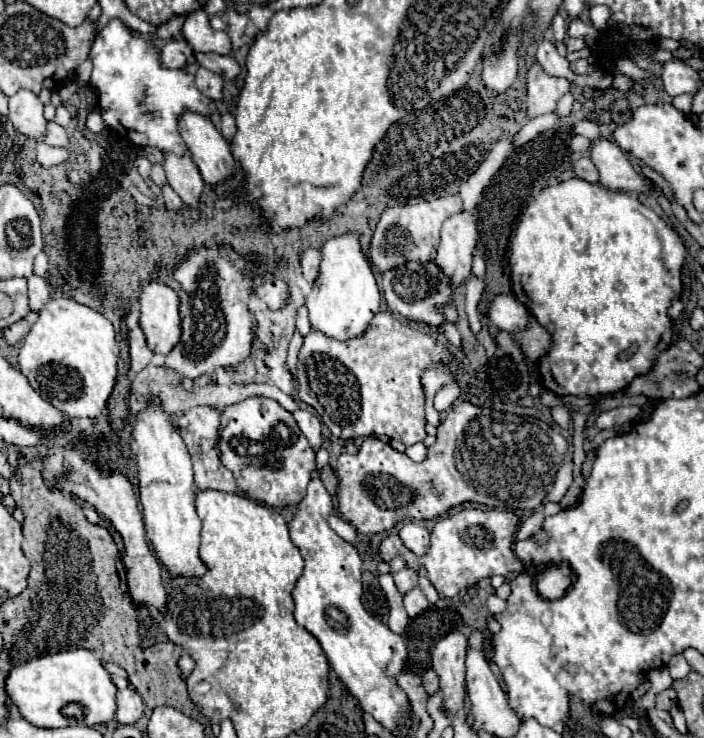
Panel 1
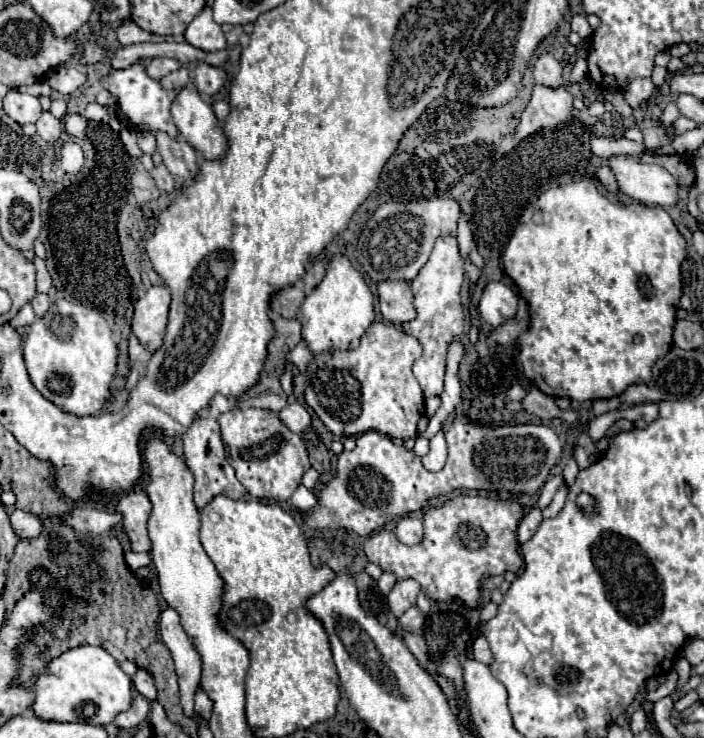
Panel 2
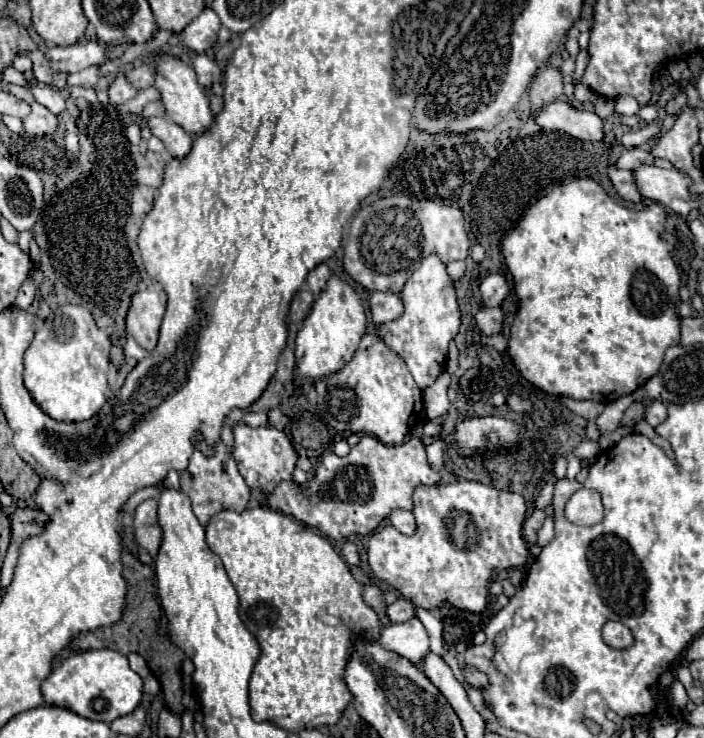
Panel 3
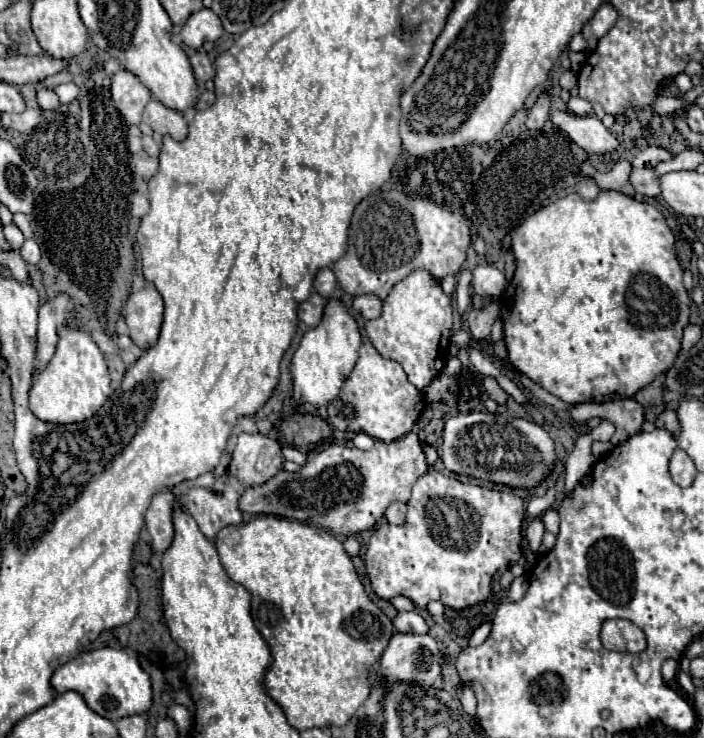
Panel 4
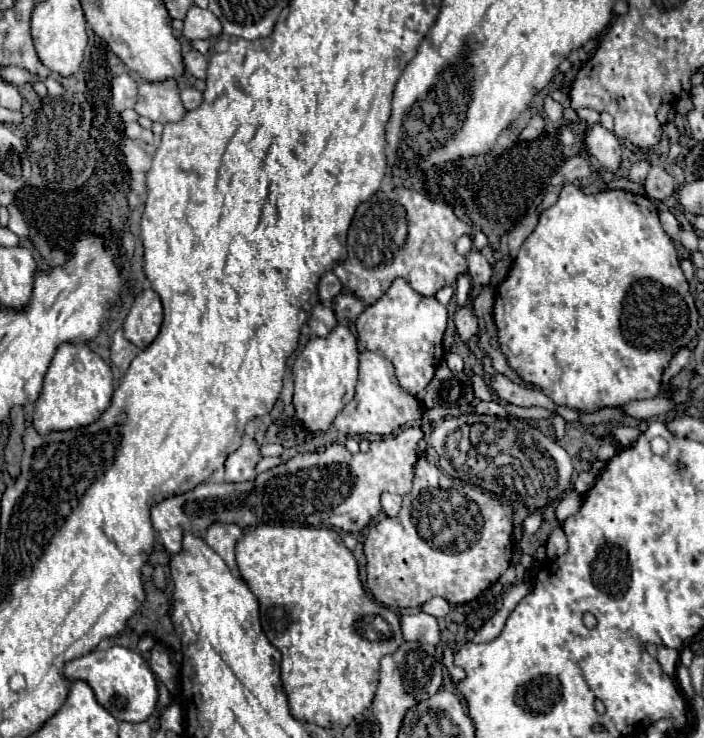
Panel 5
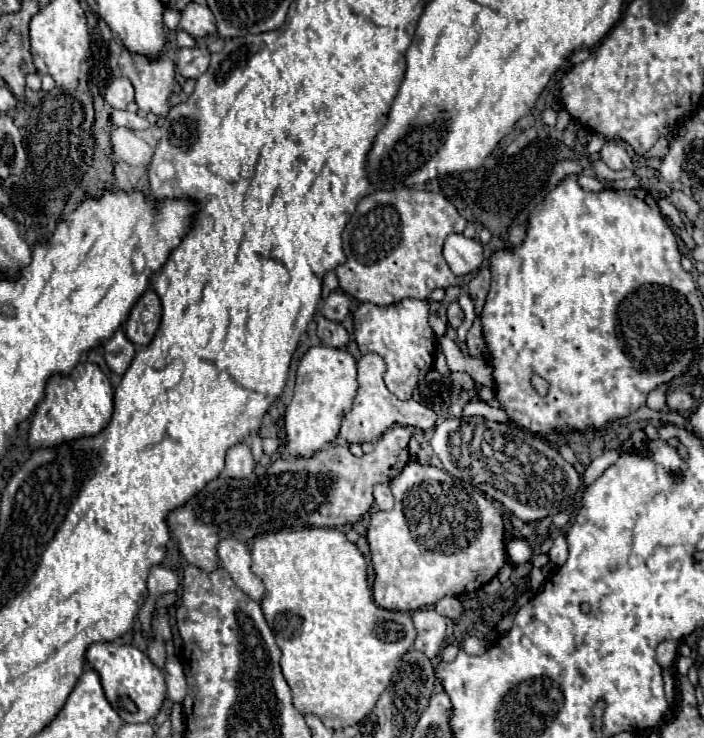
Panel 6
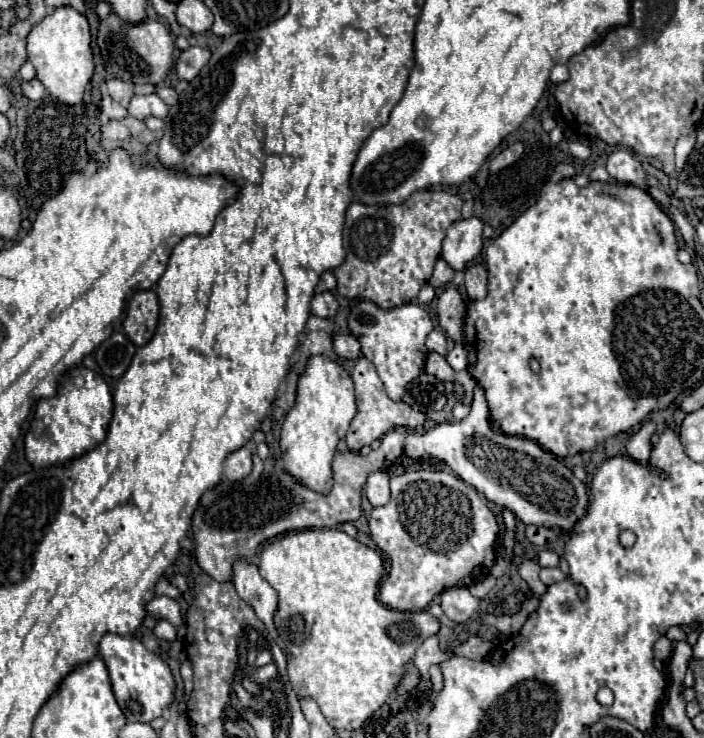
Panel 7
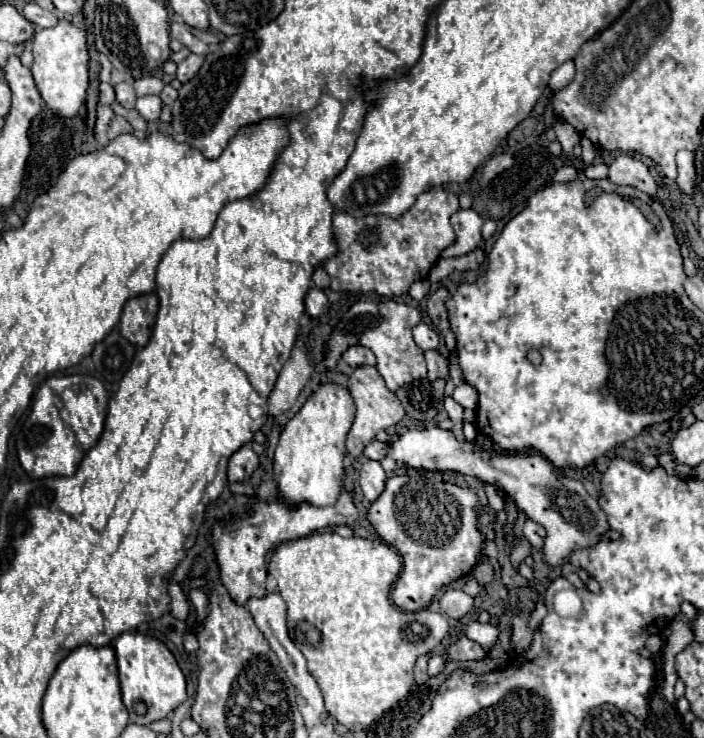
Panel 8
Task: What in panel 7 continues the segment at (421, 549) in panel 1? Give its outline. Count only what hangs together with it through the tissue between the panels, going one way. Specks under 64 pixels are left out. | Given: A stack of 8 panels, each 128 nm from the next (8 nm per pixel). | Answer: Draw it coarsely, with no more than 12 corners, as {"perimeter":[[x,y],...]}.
{"perimeter":[[388,472],[368,474],[366,496],[372,506],[384,506],[390,500]]}

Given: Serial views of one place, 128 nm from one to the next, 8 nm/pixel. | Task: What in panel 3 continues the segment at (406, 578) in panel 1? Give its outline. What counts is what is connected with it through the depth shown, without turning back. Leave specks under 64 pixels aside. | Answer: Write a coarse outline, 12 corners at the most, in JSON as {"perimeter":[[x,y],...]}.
{"perimeter":[[398,598],[388,606],[392,622],[402,622],[414,616],[414,604]]}

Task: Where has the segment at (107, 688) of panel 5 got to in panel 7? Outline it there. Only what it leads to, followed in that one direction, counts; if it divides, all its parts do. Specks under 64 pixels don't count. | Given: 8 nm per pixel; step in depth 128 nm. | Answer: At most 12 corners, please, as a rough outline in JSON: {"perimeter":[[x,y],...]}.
{"perimeter":[[106,634],[100,656],[128,722],[174,702],[170,666],[140,640]]}

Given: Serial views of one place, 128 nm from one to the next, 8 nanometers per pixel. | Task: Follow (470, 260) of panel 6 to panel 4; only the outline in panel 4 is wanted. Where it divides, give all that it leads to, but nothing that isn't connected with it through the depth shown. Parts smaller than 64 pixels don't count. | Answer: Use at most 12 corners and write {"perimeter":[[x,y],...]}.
{"perimeter":[[492,264],[472,270],[472,290],[498,298],[508,282]]}

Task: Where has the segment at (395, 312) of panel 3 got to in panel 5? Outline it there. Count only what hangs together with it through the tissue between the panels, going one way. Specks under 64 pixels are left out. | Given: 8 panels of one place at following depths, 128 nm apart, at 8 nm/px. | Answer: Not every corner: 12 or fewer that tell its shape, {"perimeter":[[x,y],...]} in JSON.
{"perimeter":[[354,294],[334,298],[338,320],[354,322],[364,312],[364,302]]}

